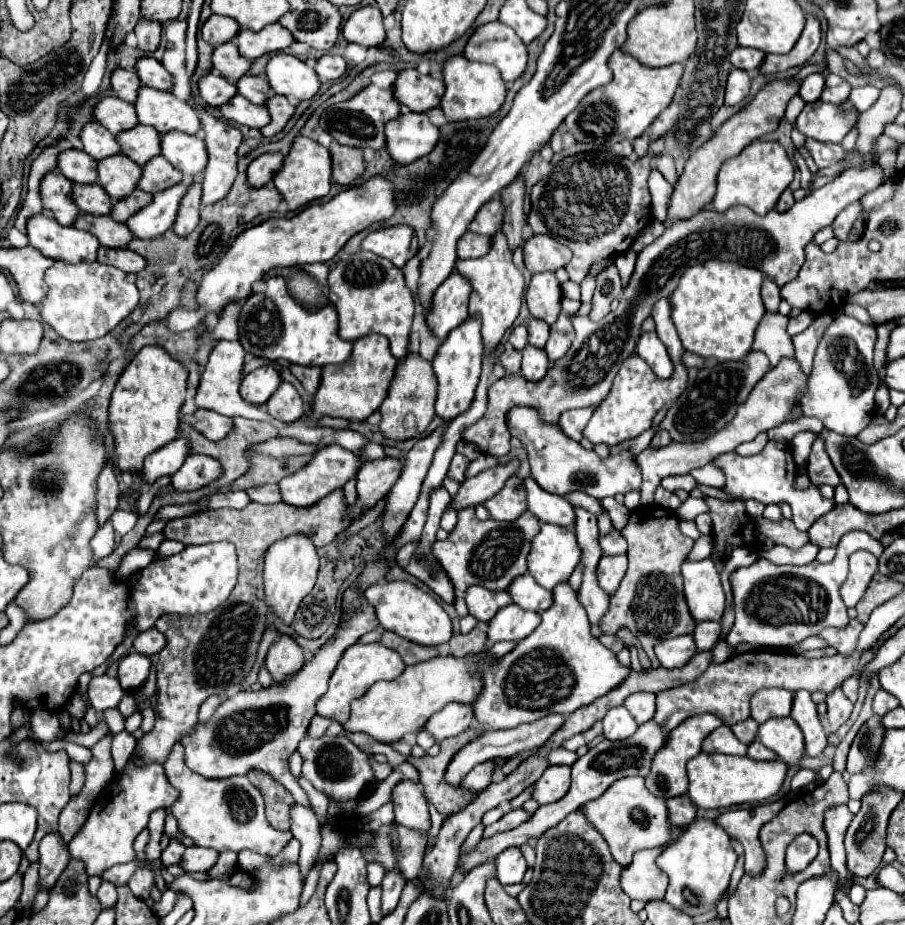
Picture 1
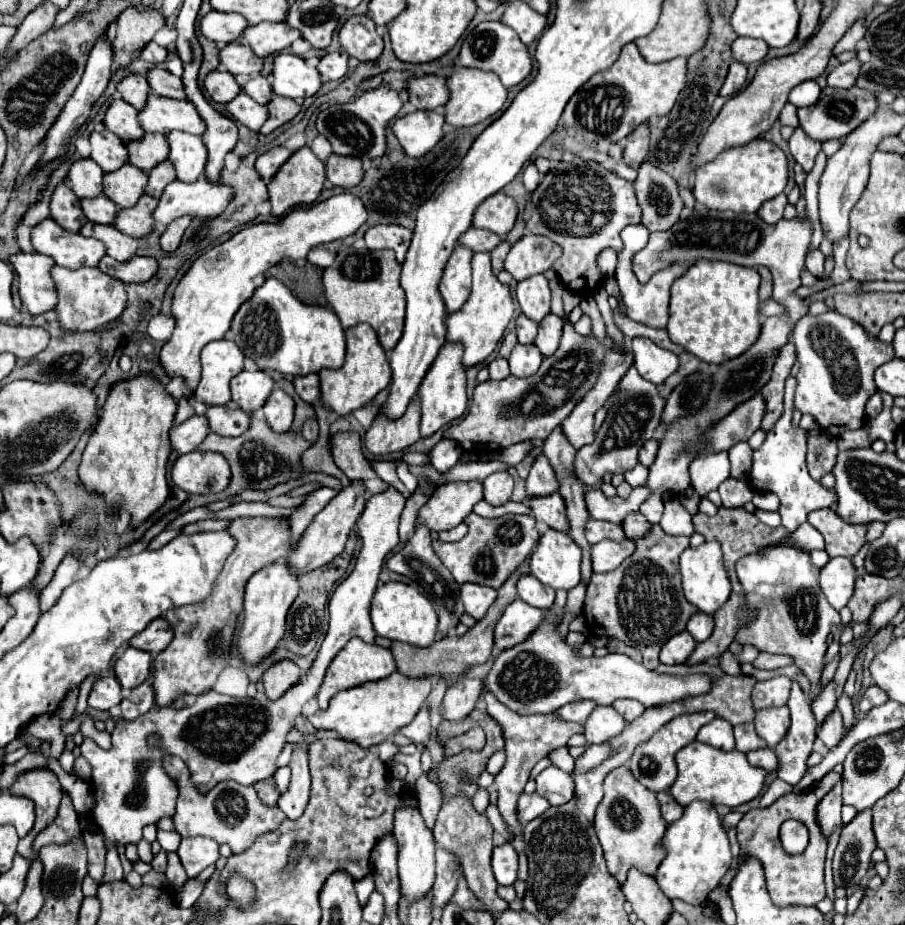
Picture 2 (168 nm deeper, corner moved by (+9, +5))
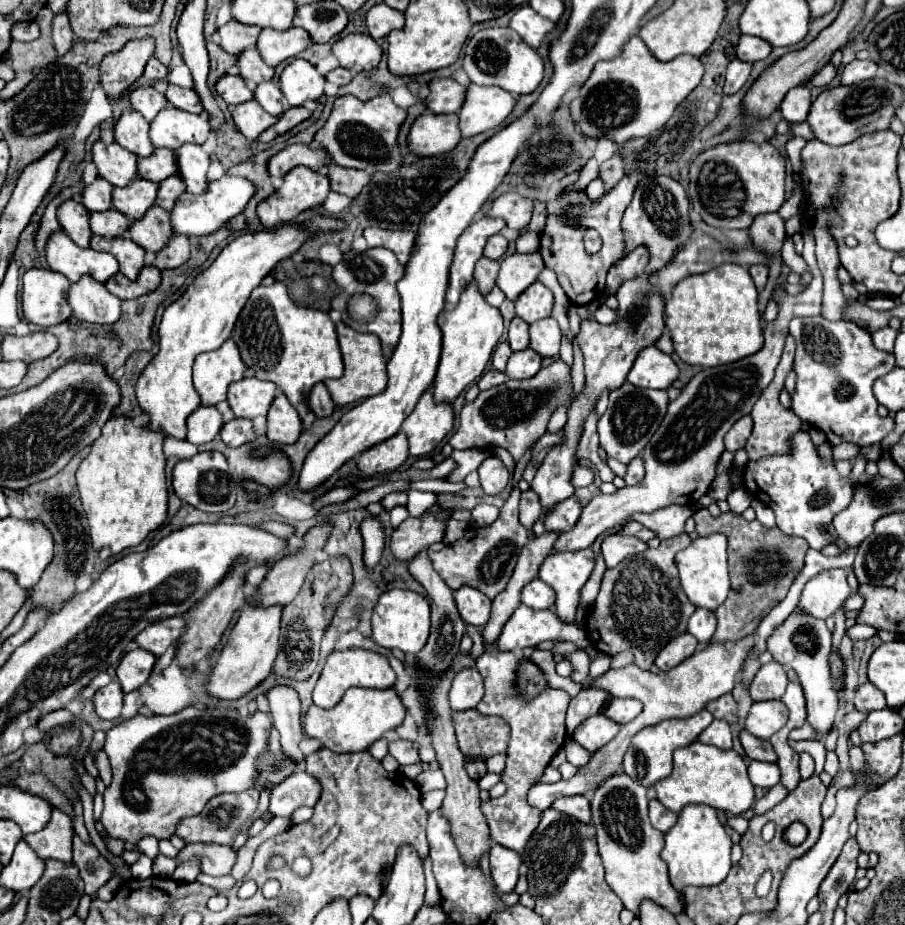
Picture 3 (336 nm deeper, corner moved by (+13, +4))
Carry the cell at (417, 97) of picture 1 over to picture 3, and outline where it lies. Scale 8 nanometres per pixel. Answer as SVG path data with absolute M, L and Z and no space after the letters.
M432 79L430 83L430 95L424 99L428 109L434 113L458 113L464 103L464 85L458 85L454 79Z

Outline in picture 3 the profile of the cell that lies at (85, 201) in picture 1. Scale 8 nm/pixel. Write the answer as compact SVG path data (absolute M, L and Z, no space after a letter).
M104 211L104 213L92 213L90 217L90 227L96 235L102 235L104 239L116 239L122 237L128 227L132 225L132 219L118 211Z

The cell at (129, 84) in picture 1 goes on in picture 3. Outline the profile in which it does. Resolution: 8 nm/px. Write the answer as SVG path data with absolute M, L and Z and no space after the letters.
M138 87L130 93L130 103L132 109L138 111L146 121L152 121L164 107L168 107L168 101L164 95L160 95L152 87Z

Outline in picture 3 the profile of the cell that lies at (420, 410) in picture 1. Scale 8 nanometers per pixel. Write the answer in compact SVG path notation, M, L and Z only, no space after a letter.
M396 433L392 439L364 451L356 465L360 475L372 477L376 473L396 471L408 459L408 439L402 433Z

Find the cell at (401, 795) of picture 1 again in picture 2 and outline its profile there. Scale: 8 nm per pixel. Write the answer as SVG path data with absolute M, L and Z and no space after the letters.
M400 806L394 818L394 836L398 840L398 874L402 884L402 896L416 900L430 892L434 884L434 864L436 864L436 840L432 836L432 830L426 826L422 814L414 806Z

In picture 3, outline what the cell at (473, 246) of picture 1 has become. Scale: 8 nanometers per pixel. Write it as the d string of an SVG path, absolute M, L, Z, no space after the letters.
M500 233L492 235L492 237L488 239L486 247L484 247L484 255L486 255L488 259L494 259L494 261L502 259L502 255L504 255L506 251L508 251L508 241L506 241L506 237L500 235Z

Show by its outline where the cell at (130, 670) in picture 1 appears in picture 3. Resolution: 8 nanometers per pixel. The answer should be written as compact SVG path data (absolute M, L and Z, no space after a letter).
M140 647L128 651L122 657L118 671L116 671L124 693L140 689L148 681L150 673L154 669L154 663L156 663L156 657L144 649L140 649Z

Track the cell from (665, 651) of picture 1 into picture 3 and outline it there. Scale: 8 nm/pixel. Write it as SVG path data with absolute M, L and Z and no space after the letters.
M682 633L676 639L672 639L664 647L664 651L660 651L654 663L660 671L670 671L672 667L680 665L686 657L690 657L696 649L698 649L698 641L690 633Z

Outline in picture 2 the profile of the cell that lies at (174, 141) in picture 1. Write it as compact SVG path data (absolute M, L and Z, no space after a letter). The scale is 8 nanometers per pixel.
M176 130L166 138L170 144L168 160L174 164L178 180L194 182L204 172L206 166L206 146L202 138Z

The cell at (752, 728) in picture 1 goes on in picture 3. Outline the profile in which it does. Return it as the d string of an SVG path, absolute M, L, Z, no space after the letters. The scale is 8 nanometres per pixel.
M740 731L740 741L742 741L742 747L746 751L746 755L754 761L768 761L768 763L776 763L776 753L772 751L772 745L770 741L762 741L762 739L756 739L752 733L748 731Z

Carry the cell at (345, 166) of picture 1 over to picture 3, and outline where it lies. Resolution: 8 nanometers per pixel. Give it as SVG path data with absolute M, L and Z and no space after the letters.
M336 163L328 165L328 177L330 177L330 187L336 193L348 195L354 199L360 195L360 191L370 183L372 175L368 171L358 171L358 169L344 169Z

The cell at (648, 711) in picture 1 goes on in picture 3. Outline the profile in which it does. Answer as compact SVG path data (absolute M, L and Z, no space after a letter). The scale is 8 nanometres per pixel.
M610 699L604 715L620 725L632 721L642 711L642 703L638 699Z

